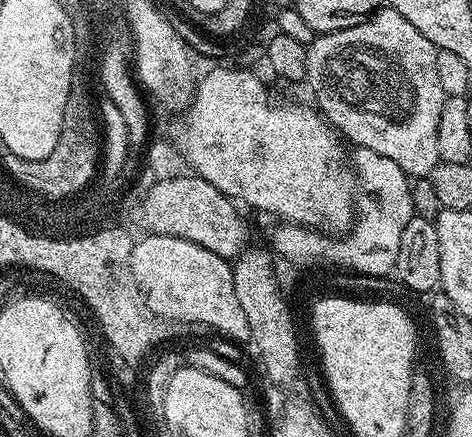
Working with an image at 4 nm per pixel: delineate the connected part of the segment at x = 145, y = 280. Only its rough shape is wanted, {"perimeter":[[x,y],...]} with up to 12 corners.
{"perimeter":[[171,236],[131,252],[150,312],[202,322],[232,342],[251,328],[235,296],[232,265],[193,242],[201,274],[189,274]]}

